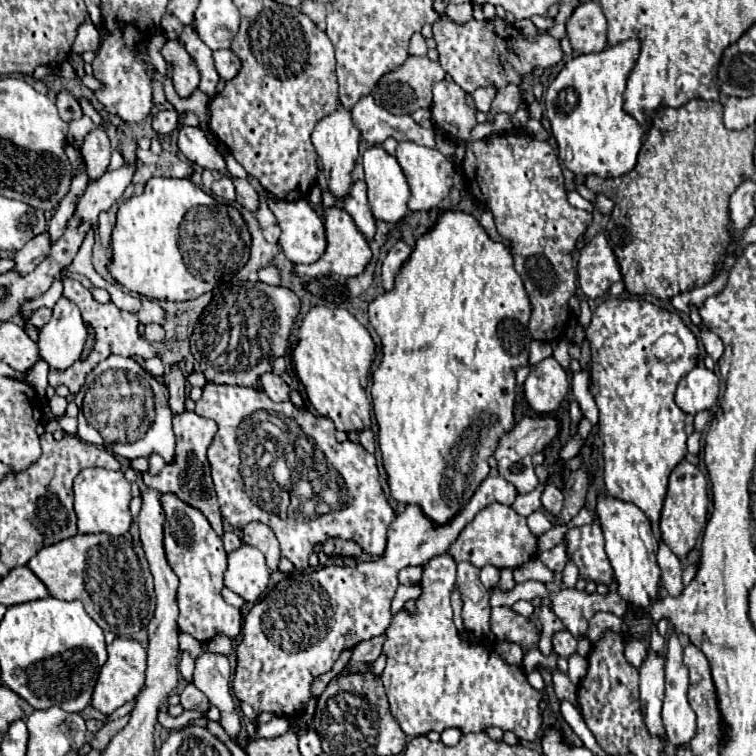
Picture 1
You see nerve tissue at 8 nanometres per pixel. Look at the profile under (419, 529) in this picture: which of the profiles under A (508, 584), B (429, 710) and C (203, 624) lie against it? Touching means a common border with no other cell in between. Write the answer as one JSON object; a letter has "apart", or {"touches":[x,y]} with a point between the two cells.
{"A":"apart","B":{"touches":[433,557]},"C":{"touches":[242,624]}}

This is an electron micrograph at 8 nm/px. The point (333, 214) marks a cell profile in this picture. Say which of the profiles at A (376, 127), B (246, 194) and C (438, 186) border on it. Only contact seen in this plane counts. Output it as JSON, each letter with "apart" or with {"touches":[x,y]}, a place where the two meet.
{"A":"apart","B":"apart","C":"apart"}

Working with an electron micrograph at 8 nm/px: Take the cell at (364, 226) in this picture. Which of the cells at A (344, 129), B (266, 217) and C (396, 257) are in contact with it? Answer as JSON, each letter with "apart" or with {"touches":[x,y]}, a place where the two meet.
{"A":{"touches":[347,193]},"B":"apart","C":"apart"}

